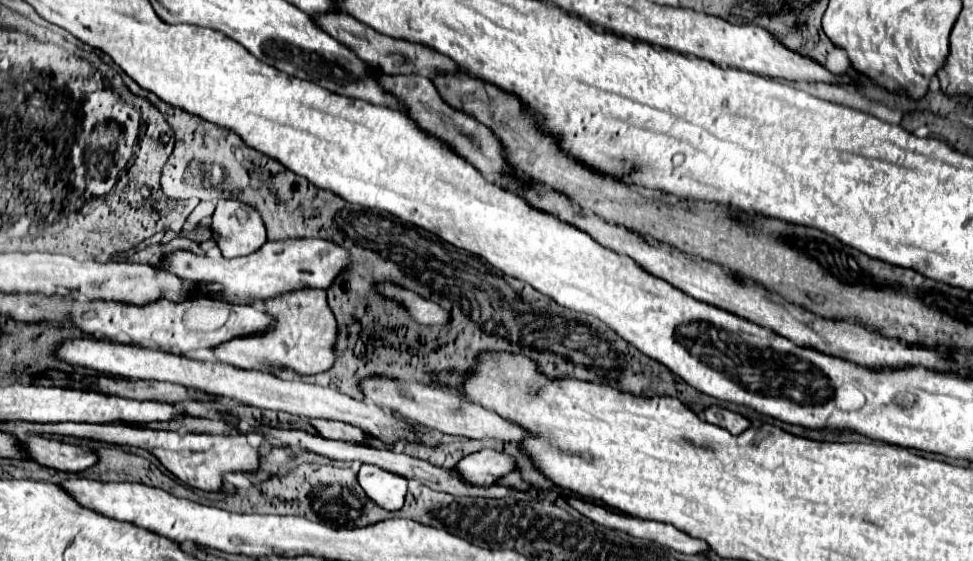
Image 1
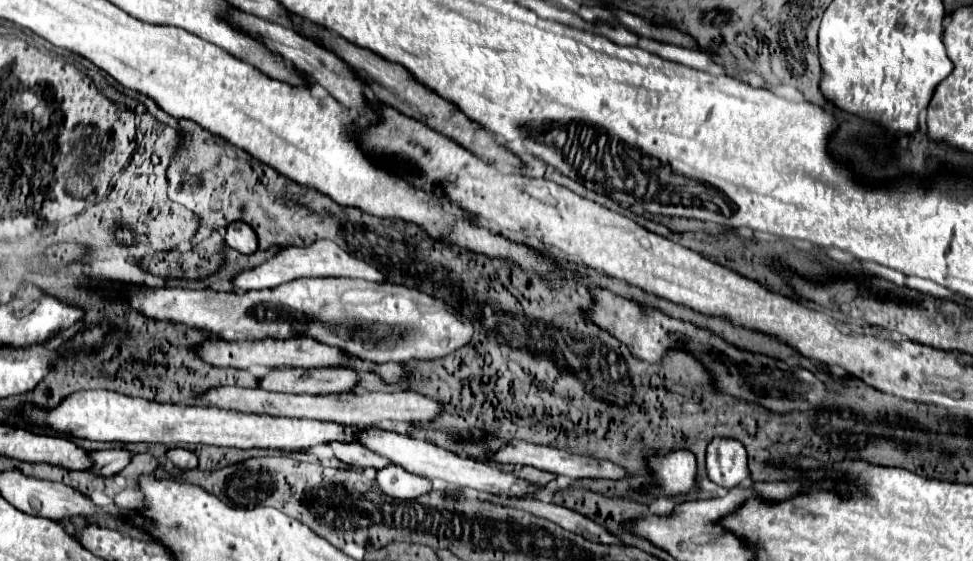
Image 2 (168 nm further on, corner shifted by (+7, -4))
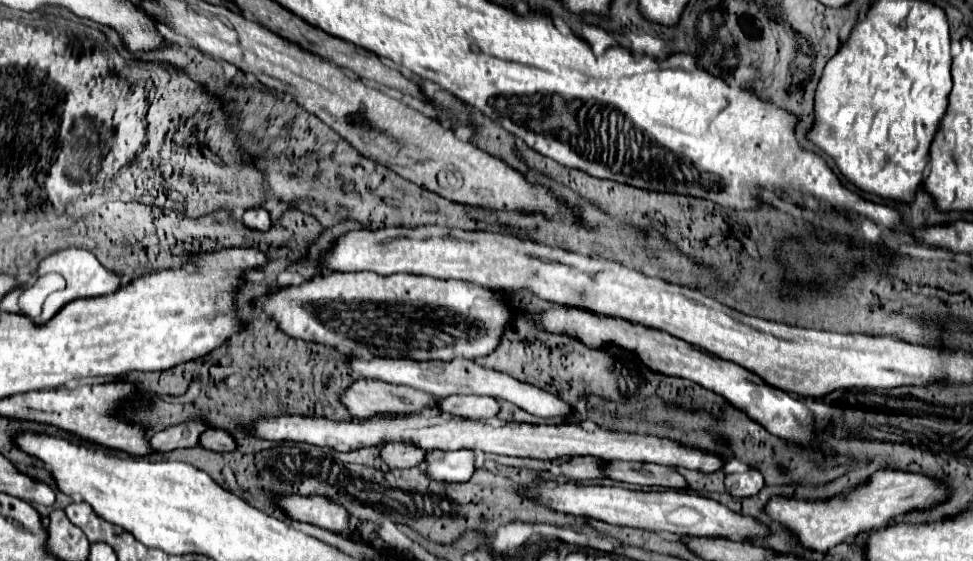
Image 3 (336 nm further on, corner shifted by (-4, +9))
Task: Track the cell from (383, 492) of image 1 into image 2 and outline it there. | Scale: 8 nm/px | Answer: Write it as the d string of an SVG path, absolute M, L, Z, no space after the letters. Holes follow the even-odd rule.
M387 465L377 471L375 485L389 497L395 499L415 499L431 491L431 481L419 475L413 475L397 465Z

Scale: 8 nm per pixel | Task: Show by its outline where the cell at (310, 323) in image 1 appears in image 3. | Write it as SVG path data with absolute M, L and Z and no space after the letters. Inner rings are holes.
M358 380L358 382L354 382L350 386L350 390L346 390L346 394L342 396L342 402L350 410L350 414L356 416L358 420L378 418L382 414L398 414L398 416L422 414L426 410L442 414L442 410L440 410L440 398L430 396L426 392L420 392L420 390L414 390L410 386L388 384L388 382L382 382L382 380Z

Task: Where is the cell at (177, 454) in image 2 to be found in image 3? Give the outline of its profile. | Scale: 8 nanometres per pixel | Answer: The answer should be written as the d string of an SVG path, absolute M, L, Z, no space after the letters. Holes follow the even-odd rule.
M206 430L200 436L200 446L214 450L214 452L232 452L234 450L234 438L224 430Z

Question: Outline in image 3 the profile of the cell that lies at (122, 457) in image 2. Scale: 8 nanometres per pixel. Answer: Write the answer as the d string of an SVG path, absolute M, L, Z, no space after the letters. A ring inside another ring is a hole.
M186 420L166 428L160 434L152 434L150 444L158 452L172 452L176 448L194 448L198 446L198 438L202 430L208 430L208 428L210 426L204 420Z

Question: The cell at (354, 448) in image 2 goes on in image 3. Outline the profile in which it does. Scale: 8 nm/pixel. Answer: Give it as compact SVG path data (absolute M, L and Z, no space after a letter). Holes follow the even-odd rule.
M392 442L384 446L382 460L388 466L406 468L406 466L420 466L426 462L426 450L412 446L410 442Z

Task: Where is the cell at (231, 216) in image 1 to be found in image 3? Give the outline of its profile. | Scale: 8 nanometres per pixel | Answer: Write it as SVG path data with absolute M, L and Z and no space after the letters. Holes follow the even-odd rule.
M248 208L248 210L244 212L242 220L244 220L244 224L246 224L248 228L256 228L256 230L268 230L268 228L272 226L270 214L268 214L268 210L264 210L264 208Z

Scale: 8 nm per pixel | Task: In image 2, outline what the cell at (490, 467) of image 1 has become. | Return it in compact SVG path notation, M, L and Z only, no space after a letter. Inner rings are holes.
M521 467L519 471L513 471L513 473L515 473L515 477L519 477L519 479L525 479L525 481L529 481L529 483L539 483L539 485L545 485L545 483L549 483L551 479L555 479L553 473L545 473L545 471L535 469L535 467Z

